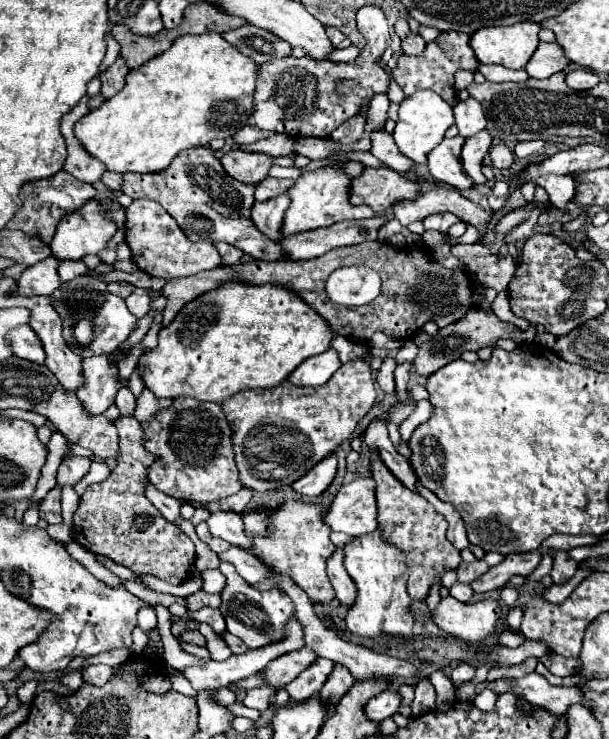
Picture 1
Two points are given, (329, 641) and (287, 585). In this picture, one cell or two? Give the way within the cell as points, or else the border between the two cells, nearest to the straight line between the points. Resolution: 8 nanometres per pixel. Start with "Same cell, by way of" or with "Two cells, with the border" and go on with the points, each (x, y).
Same cell, by way of (305, 613)

